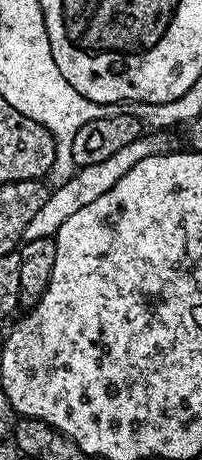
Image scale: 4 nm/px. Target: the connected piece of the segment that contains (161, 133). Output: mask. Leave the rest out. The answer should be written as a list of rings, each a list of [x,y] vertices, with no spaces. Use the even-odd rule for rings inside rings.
[[[156,129],[142,133],[125,148],[118,149],[118,152],[114,153],[113,156],[106,157],[104,161],[95,165],[84,166],[73,172],[62,186],[55,187],[49,192],[45,205],[42,205],[38,212],[34,213],[33,220],[27,223],[24,230],[24,239],[34,240],[39,237],[54,237],[63,221],[66,221],[71,214],[78,213],[78,210],[82,209],[83,206],[90,205],[91,202],[102,197],[103,193],[112,189],[140,161],[150,156],[167,155],[175,150],[179,143],[177,137],[172,134],[174,133],[168,129]]]

